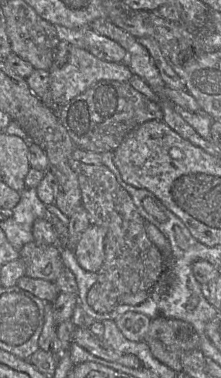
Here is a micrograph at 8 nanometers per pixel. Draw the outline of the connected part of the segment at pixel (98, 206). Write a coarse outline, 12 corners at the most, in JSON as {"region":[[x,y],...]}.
{"region":[[70,158],[105,260],[87,305],[151,291],[167,261],[104,164]]}

